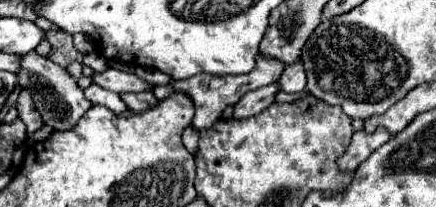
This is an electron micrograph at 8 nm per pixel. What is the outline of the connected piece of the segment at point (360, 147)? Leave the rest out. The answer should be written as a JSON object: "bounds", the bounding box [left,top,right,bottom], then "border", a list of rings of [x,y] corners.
{"bounds":[336,129,390,173],"border":[[[376,129],[374,133],[356,131],[354,137],[352,137],[350,147],[336,161],[338,169],[342,169],[344,173],[352,173],[364,159],[368,159],[368,155],[374,149],[378,149],[380,145],[384,145],[388,139],[390,139],[390,133],[386,129]]]}

